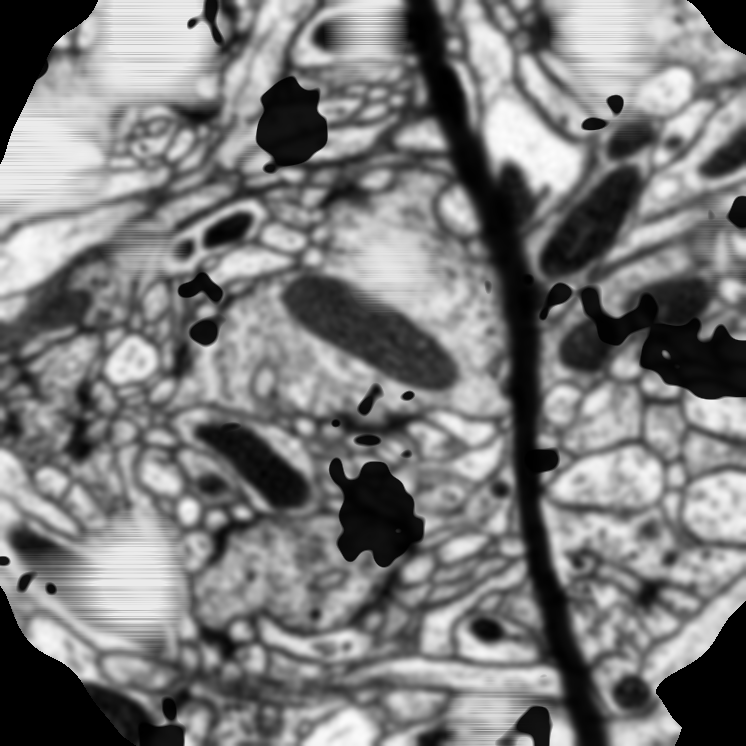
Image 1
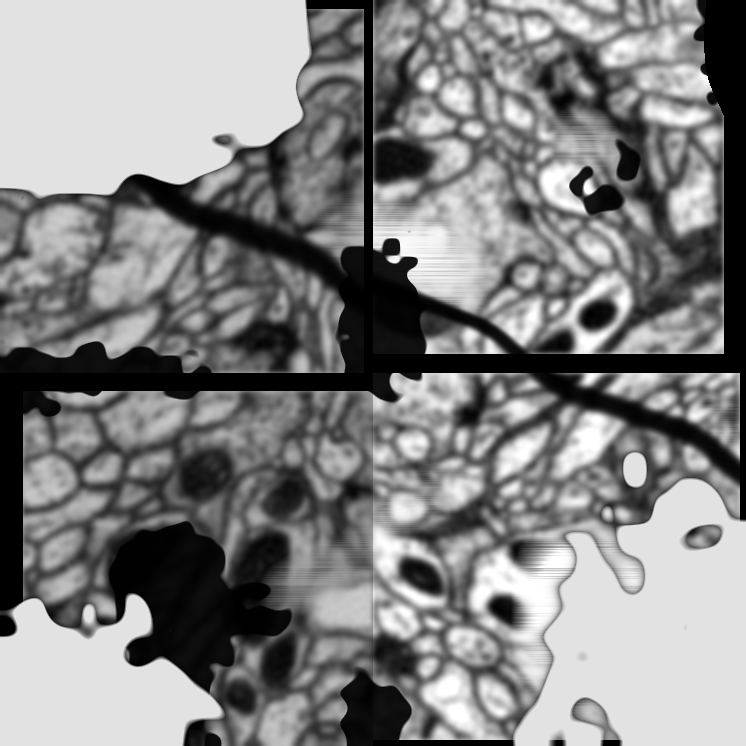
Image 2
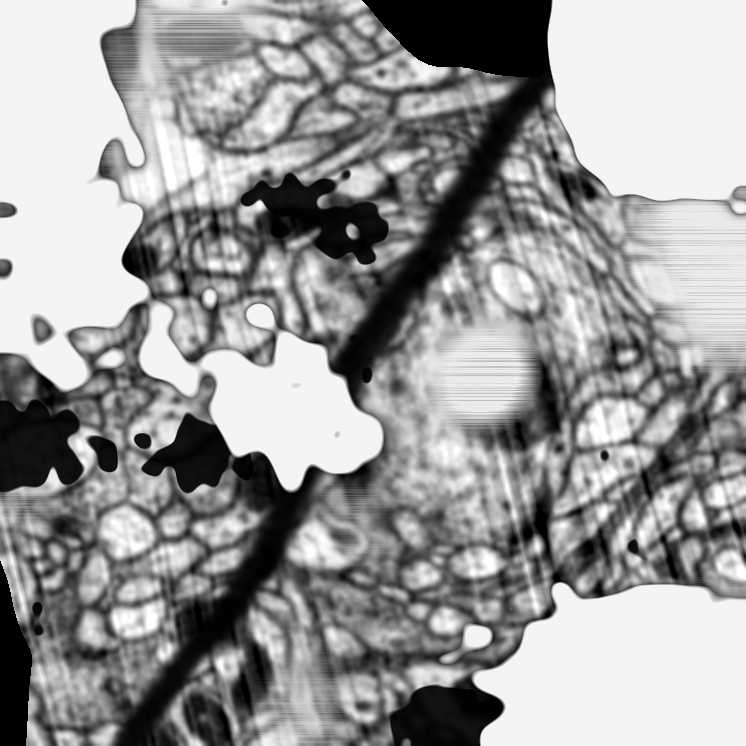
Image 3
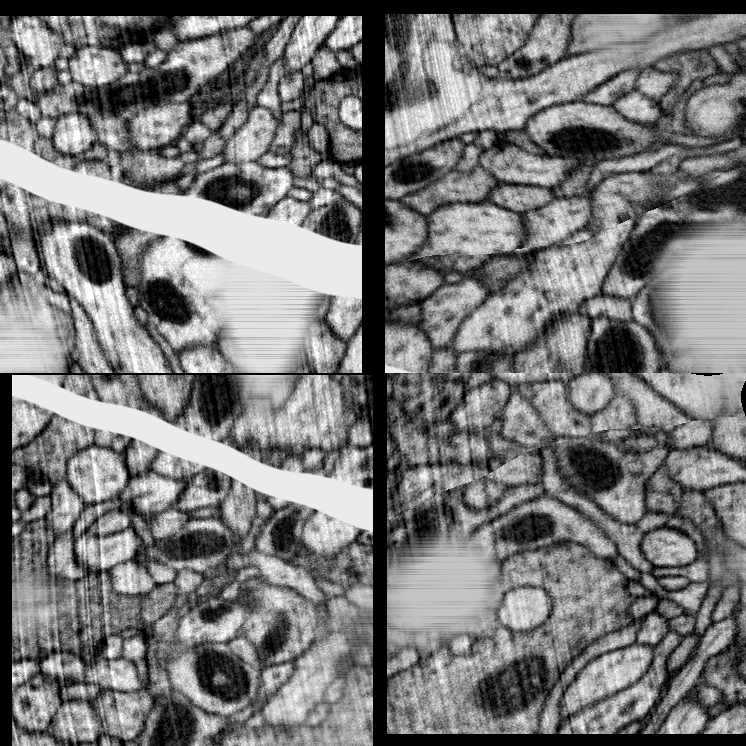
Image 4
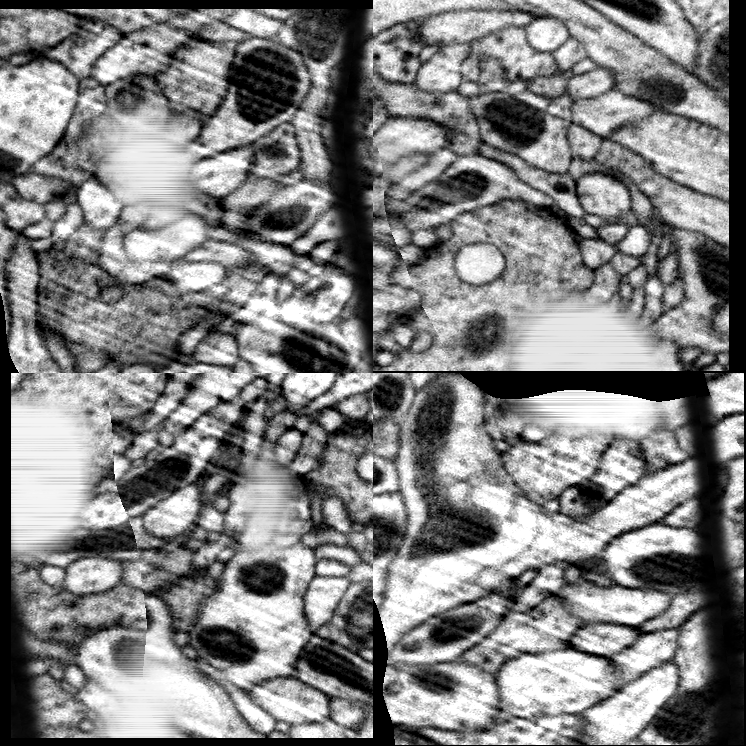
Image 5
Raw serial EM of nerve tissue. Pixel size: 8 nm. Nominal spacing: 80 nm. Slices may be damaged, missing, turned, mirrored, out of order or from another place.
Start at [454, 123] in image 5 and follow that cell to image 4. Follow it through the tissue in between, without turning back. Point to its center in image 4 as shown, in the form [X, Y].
[418, 449]

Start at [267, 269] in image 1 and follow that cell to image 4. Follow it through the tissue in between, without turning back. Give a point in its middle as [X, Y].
[616, 671]

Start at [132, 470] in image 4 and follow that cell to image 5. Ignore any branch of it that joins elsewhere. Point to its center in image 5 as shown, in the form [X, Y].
[185, 126]

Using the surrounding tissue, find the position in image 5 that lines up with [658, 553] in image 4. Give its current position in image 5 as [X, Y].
[593, 197]

